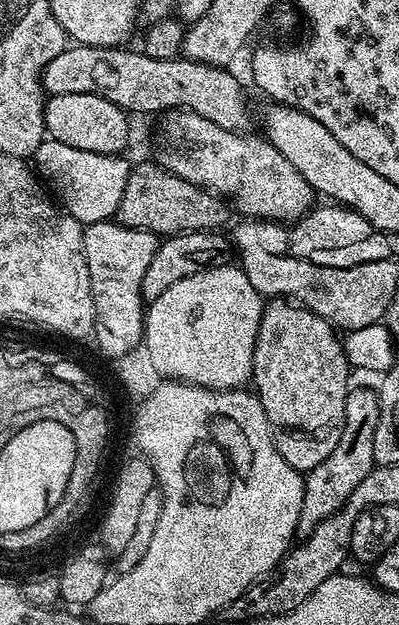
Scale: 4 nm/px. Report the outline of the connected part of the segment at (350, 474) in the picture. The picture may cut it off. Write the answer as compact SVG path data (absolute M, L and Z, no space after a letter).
M354 385L345 398L345 415L343 428L339 436L339 444L331 451L331 456L323 460L311 471L304 475L305 495L303 508L299 512L297 534L304 536L312 532L323 520L345 507L346 500L359 488L363 476L374 468L375 428L379 424L379 394L376 389L368 390L365 386Z

